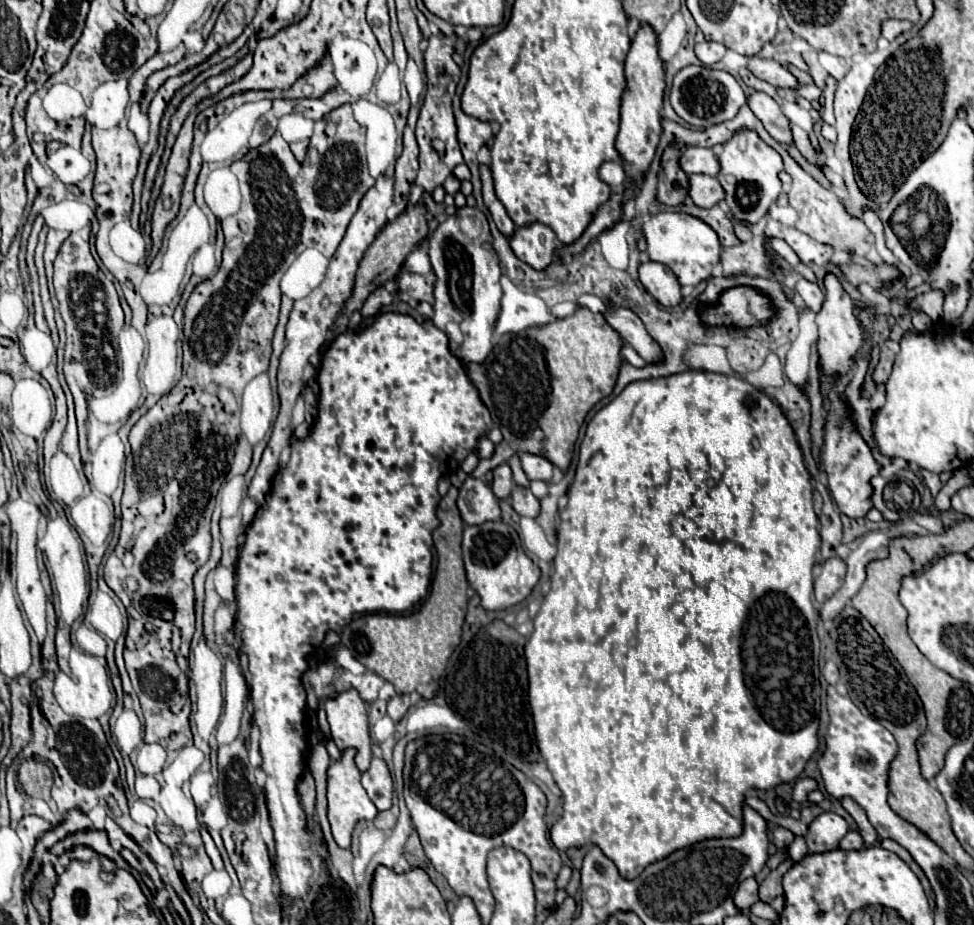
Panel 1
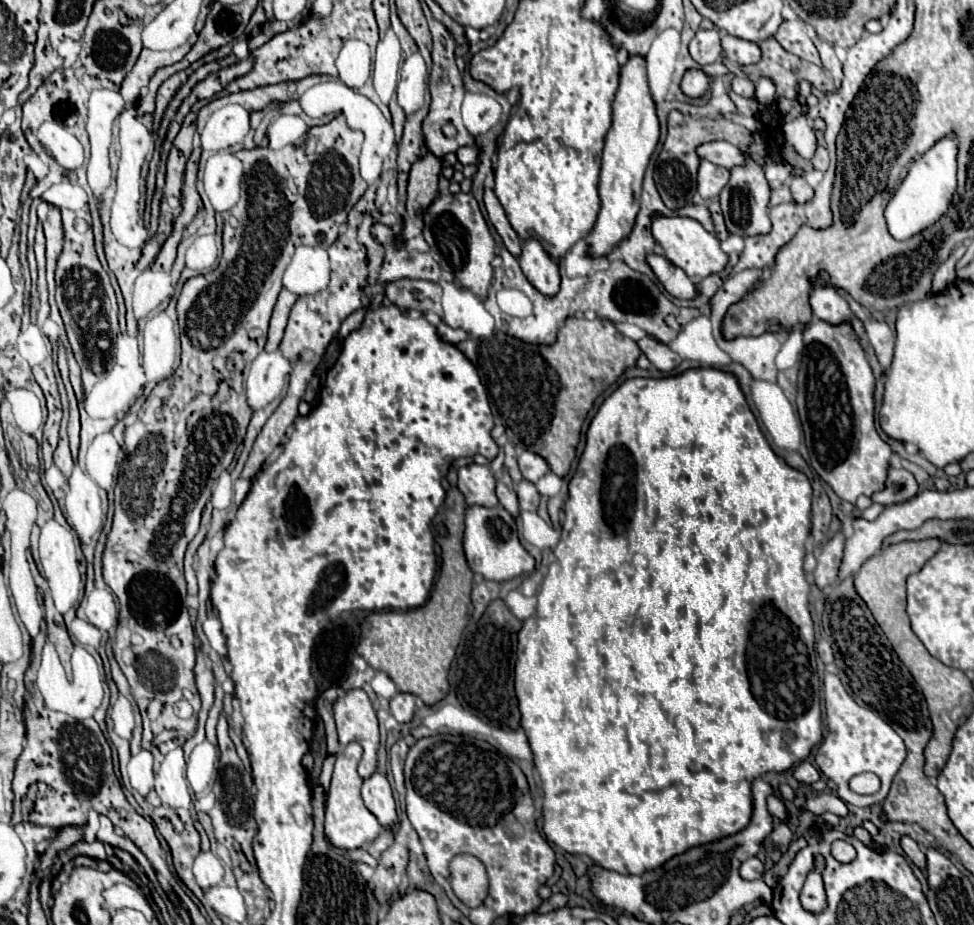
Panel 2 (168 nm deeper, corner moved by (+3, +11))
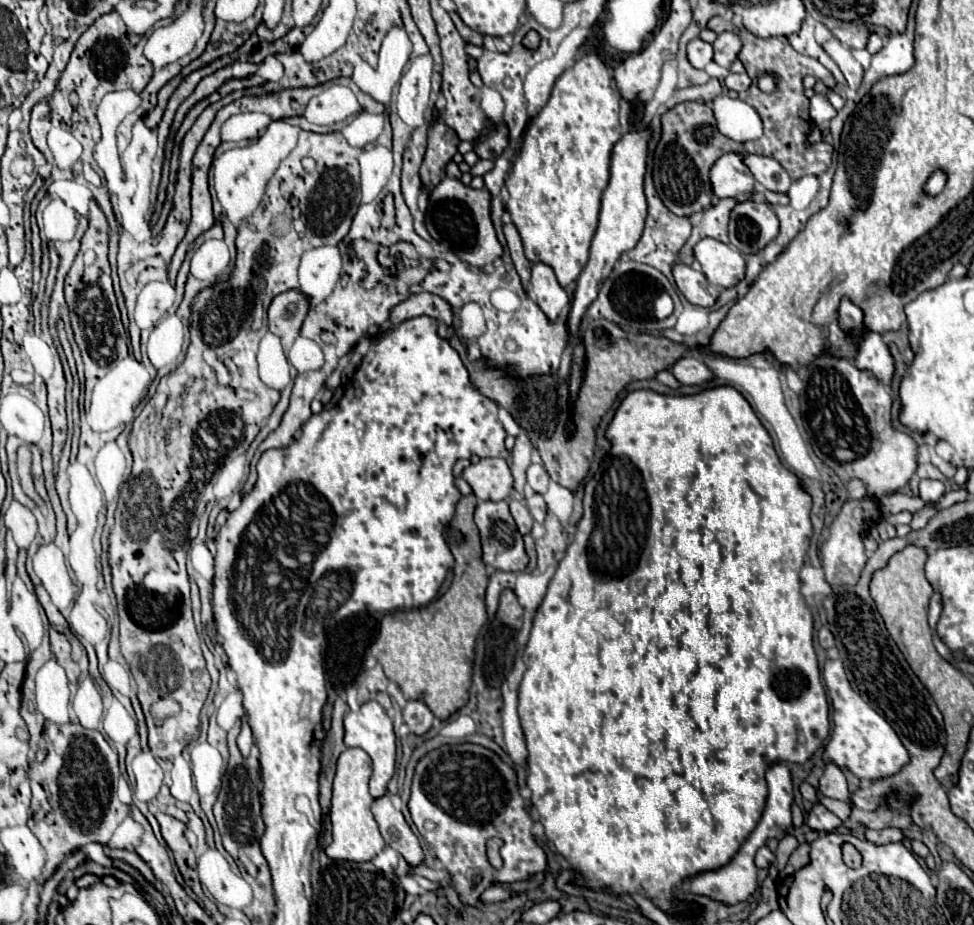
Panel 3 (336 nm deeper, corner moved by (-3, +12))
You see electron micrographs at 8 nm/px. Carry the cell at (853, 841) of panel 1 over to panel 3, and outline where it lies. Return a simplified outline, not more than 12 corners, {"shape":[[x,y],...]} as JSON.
{"shape":[[864,827],[864,837],[872,843],[902,841],[898,827],[882,831]]}

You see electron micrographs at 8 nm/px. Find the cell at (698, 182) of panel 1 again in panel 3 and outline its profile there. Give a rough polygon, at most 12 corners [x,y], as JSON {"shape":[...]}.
{"shape":[[738,153],[722,155],[710,181],[716,197],[750,195],[756,179]]}

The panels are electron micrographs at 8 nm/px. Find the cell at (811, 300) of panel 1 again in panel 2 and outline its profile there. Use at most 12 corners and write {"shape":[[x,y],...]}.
{"shape":[[810,278],[812,316],[830,324],[848,320],[862,338],[862,322],[836,290]]}

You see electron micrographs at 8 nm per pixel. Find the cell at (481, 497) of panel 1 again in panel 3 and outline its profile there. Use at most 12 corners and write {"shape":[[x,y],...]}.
{"shape":[[484,457],[464,469],[480,501],[508,499],[506,459]]}

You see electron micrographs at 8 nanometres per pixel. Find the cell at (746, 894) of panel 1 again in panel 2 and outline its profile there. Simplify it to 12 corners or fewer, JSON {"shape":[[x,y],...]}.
{"shape":[[748,858],[740,866],[744,880],[758,880],[764,864],[758,858]]}

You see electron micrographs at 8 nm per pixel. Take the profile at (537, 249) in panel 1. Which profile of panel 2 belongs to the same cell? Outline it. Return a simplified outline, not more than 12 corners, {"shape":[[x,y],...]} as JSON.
{"shape":[[536,238],[522,240],[518,256],[526,278],[556,294],[558,264]]}

